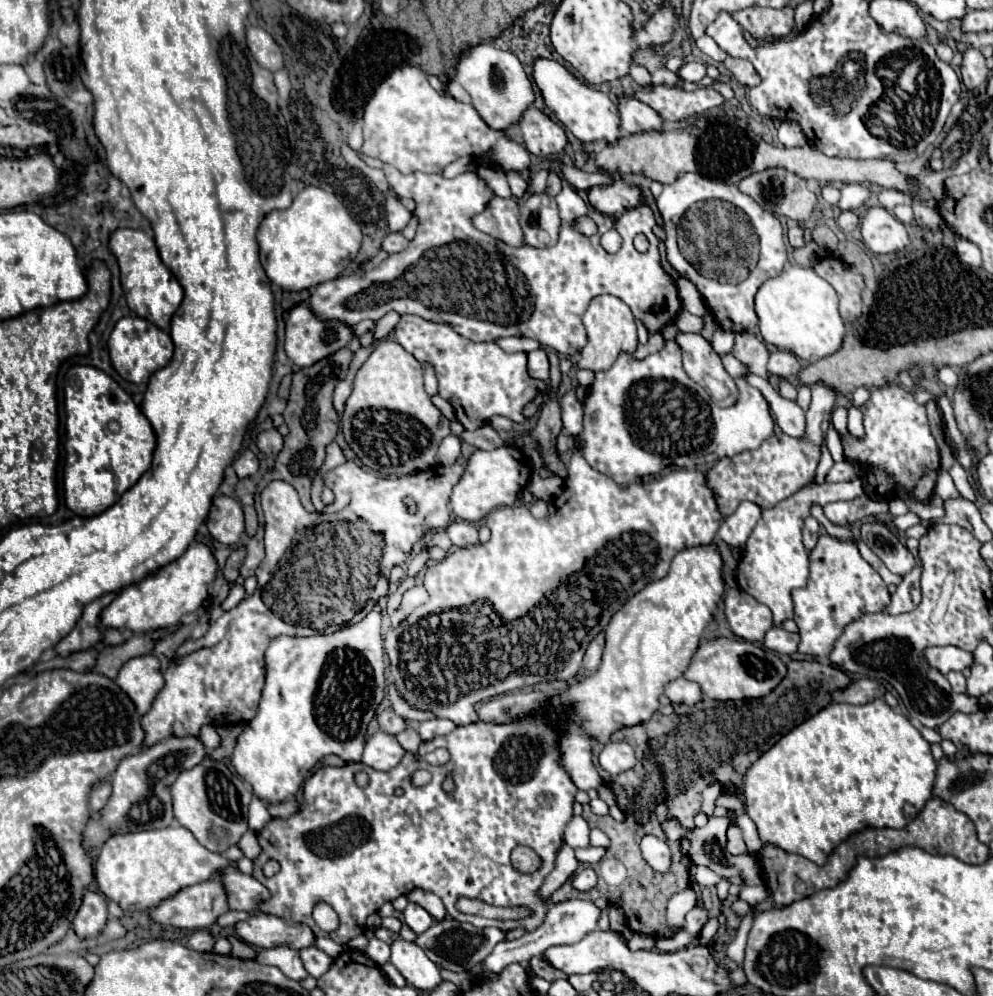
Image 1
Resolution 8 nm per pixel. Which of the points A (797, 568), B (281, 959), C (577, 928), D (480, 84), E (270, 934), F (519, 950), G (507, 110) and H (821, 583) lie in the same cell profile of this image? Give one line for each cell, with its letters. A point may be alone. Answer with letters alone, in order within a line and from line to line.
A
B
C F
D G
E
H

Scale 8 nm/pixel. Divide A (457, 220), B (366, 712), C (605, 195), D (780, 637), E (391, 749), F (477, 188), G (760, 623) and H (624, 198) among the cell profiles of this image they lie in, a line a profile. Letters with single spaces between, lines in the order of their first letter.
A F
B
C H
D
E
G

